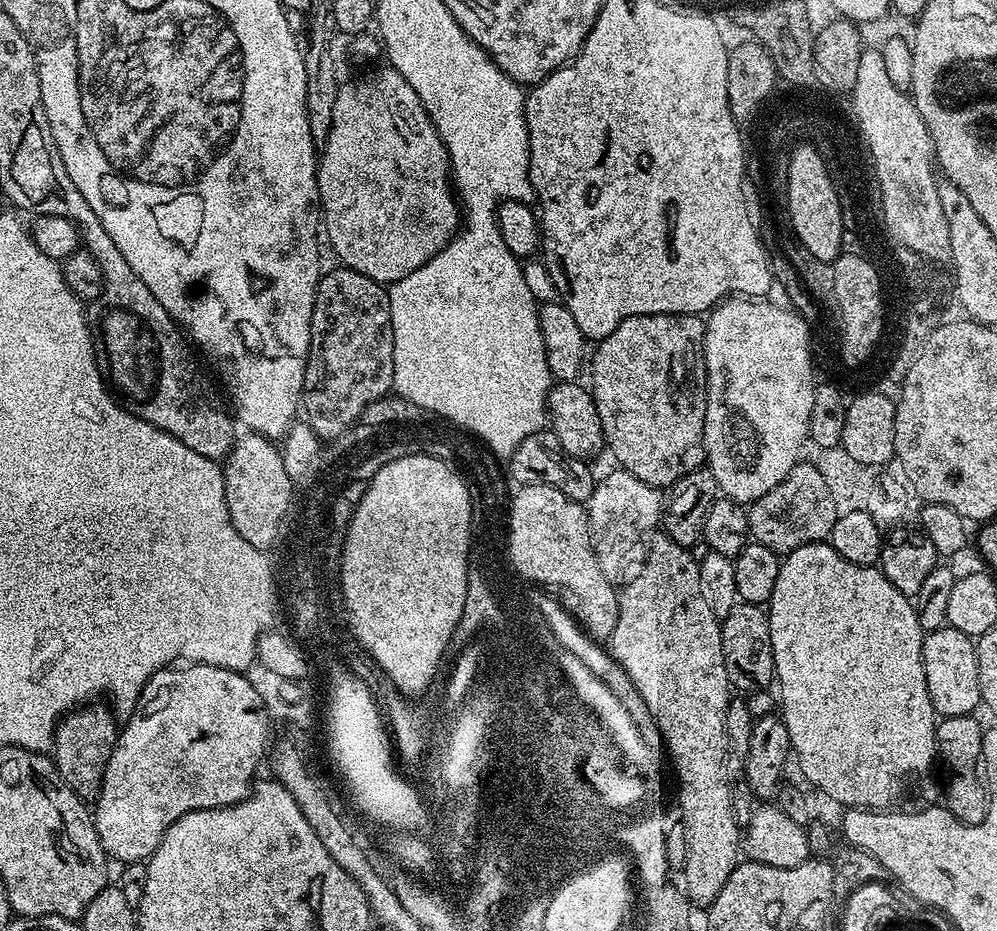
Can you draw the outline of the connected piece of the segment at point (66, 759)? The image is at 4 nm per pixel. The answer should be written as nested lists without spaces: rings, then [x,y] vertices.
[[[89,702],[60,717],[56,733],[52,735],[50,756],[59,771],[59,776],[80,799],[93,799],[99,792],[101,778],[104,777],[105,768],[110,762],[117,735],[117,717],[104,702]]]

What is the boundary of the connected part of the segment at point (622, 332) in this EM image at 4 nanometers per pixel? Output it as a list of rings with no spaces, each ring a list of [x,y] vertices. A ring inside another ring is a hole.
[[[646,314],[645,316],[631,316],[621,322],[605,340],[595,345],[596,353],[590,356],[590,372],[592,368],[592,384],[590,391],[592,401],[598,410],[598,418],[602,422],[604,443],[610,450],[614,450],[621,469],[628,471],[642,482],[659,490],[671,489],[672,485],[686,474],[705,463],[704,458],[704,423],[706,422],[706,406],[708,405],[708,391],[706,390],[706,362],[704,361],[704,325],[705,321],[699,315],[675,316],[674,314]]]

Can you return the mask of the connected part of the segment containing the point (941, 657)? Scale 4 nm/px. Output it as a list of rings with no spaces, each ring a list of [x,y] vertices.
[[[943,626],[929,631],[922,642],[922,666],[926,670],[926,690],[930,690],[930,702],[937,717],[971,716],[981,707],[978,690],[978,654],[973,637],[962,634],[962,630]]]

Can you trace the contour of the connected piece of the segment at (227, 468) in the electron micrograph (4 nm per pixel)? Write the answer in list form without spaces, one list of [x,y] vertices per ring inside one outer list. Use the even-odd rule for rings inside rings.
[[[257,432],[240,434],[237,435],[236,443],[228,452],[222,467],[224,469],[224,489],[236,526],[253,544],[268,544],[268,541],[273,538],[273,533],[276,532],[277,520],[280,520],[285,504],[293,496],[290,478],[287,477],[286,466],[283,465],[281,449],[276,447],[268,437],[260,436]]]

